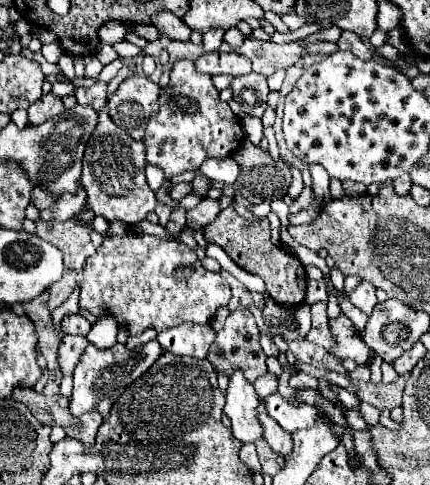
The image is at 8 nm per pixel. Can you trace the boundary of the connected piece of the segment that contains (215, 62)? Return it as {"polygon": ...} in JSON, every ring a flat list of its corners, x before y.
{"polygon":[[220,51,204,53,196,61,196,69,200,73,208,73,208,75,224,73,224,75,232,75,232,77,248,75,252,71,250,61,244,55,238,55,234,51,230,51,230,53,220,53]]}

